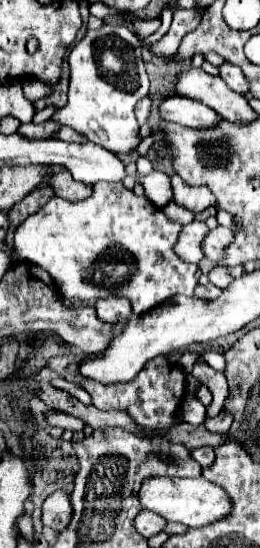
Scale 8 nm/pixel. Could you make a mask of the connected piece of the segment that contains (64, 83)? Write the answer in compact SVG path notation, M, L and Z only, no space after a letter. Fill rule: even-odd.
M62 62L62 76L60 76L60 80L58 80L56 84L48 84L48 86L50 86L50 94L34 102L36 112L38 112L38 110L44 110L48 104L54 104L56 108L66 106L66 92L68 92L68 64L64 66L64 62Z

